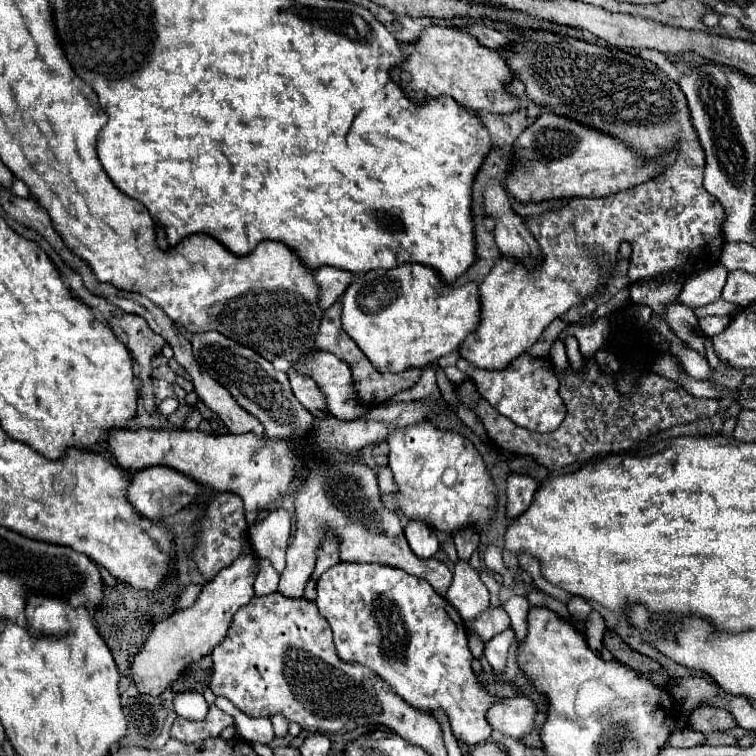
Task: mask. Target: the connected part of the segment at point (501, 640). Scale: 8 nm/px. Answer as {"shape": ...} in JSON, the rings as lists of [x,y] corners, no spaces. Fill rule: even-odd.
{"shape":[[[508,628],[500,634],[496,634],[494,638],[490,638],[484,646],[484,656],[488,658],[490,666],[494,672],[504,672],[504,666],[506,666],[506,656],[508,656],[508,650],[510,646],[514,644],[514,630]]]}

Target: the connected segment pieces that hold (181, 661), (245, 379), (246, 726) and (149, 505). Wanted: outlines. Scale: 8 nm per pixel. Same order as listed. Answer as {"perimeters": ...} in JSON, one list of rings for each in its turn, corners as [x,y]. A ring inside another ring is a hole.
{"perimeters":[[[[248,552],[232,566],[224,568],[212,582],[204,584],[200,598],[190,608],[178,610],[176,614],[154,626],[146,644],[132,660],[132,676],[142,694],[162,694],[190,662],[196,662],[204,654],[210,654],[212,648],[224,640],[234,612],[254,596],[252,584],[256,572],[258,556]]],[[[204,332],[192,336],[192,348],[200,368],[210,374],[218,384],[222,384],[244,410],[248,410],[264,424],[266,436],[280,440],[292,438],[294,442],[298,442],[310,430],[314,416],[296,400],[290,390],[288,376],[284,372],[276,374],[272,362],[264,360],[254,350],[240,346],[220,332]]],[[[217,696],[214,704],[227,714],[232,716],[236,730],[242,734],[242,738],[246,738],[248,742],[262,742],[268,744],[274,738],[274,730],[270,720],[266,718],[252,718],[244,712],[240,712],[234,704],[226,698]]],[[[154,466],[154,468],[148,468],[148,470],[140,470],[132,476],[132,482],[128,486],[128,502],[130,506],[144,518],[148,520],[166,520],[168,516],[174,516],[178,510],[186,508],[194,496],[202,494],[204,488],[184,474],[178,474],[174,472],[172,468],[164,468],[164,466]]]]}

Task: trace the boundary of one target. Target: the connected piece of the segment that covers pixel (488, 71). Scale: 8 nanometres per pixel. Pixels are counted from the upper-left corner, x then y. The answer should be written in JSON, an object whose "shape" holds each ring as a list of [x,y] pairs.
{"shape":[[[428,26],[414,42],[414,52],[390,70],[390,78],[404,90],[408,98],[418,96],[452,96],[466,110],[508,114],[518,106],[516,100],[506,96],[504,84],[512,78],[506,62],[496,50],[482,46],[470,34],[458,28]]]}

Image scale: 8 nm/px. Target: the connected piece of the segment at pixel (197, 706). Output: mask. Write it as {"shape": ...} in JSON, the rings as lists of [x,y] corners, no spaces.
{"shape":[[[178,692],[174,696],[174,710],[180,718],[202,720],[206,716],[206,700],[200,692]]]}

